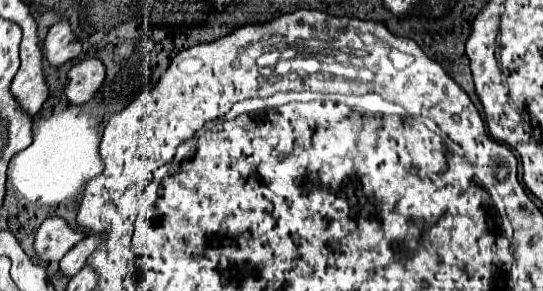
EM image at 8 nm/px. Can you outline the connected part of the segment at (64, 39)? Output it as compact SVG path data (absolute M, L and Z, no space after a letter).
M59 20L51 26L43 42L43 52L51 66L61 66L65 60L77 58L81 54L81 42L73 36L69 20Z

